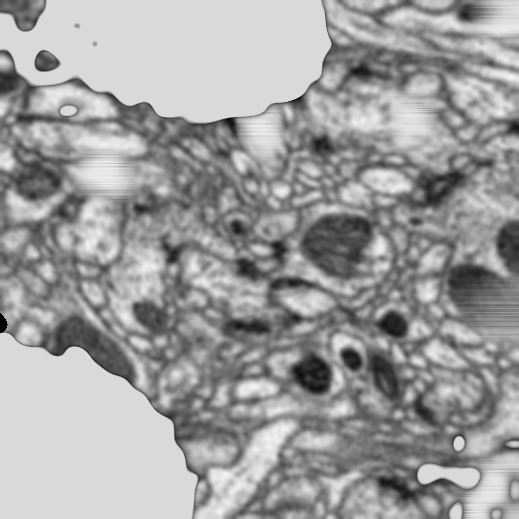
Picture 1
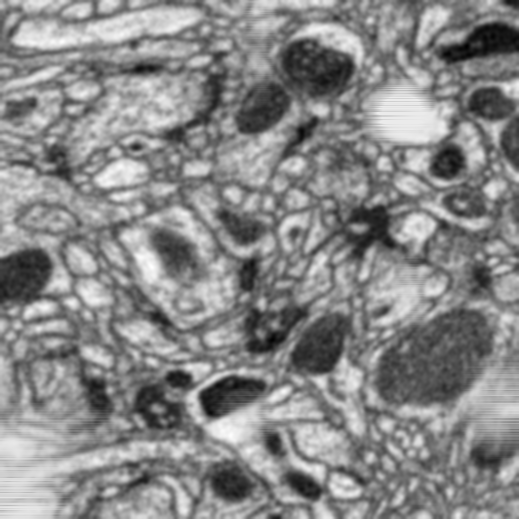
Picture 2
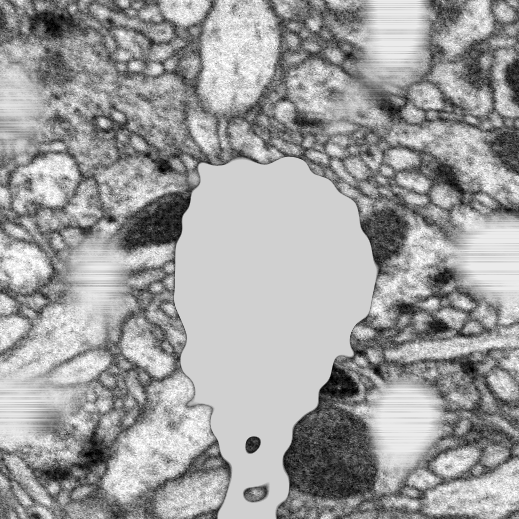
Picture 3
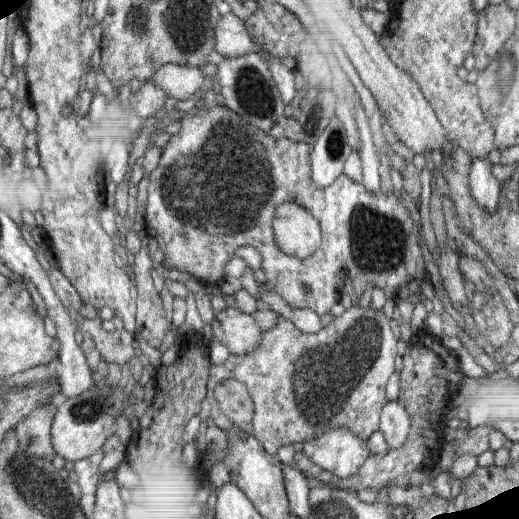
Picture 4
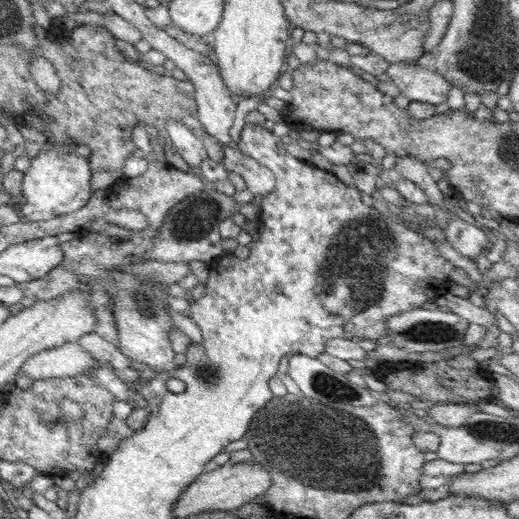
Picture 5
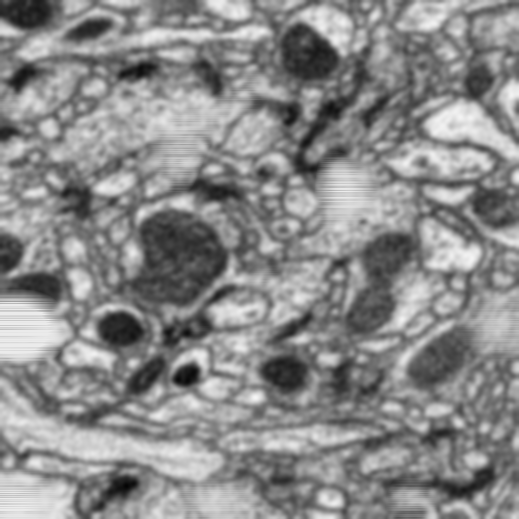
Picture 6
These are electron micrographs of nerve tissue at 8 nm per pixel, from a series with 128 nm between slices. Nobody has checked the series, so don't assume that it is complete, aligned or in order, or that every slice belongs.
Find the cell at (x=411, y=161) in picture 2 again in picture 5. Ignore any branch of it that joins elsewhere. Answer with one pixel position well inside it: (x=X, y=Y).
(x=53, y=186)

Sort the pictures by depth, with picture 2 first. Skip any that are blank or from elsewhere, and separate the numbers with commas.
2, 1, 6, 4, 5, 3

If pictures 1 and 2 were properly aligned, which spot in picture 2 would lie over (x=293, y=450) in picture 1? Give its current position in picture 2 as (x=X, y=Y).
(x=234, y=453)

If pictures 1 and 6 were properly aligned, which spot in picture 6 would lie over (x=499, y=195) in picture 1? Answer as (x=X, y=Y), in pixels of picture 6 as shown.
(x=25, y=204)

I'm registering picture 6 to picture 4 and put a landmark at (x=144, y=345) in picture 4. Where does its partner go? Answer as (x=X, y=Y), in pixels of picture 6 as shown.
(x=281, y=112)

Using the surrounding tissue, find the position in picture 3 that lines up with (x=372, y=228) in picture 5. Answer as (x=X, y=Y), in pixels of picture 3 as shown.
(x=376, y=221)

